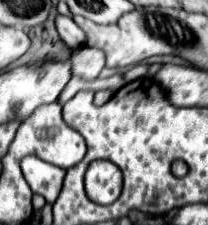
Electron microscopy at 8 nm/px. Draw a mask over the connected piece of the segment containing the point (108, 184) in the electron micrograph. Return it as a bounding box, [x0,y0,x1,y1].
[84,160,122,204]

